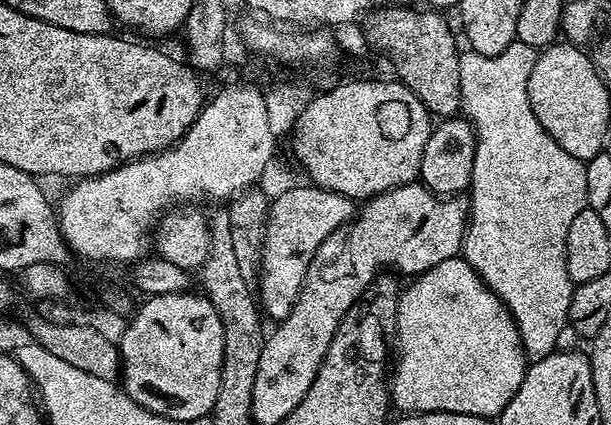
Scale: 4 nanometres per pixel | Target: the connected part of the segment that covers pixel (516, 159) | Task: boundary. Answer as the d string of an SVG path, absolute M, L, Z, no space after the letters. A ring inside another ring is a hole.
M514 40L500 55L459 52L461 112L465 120L476 123L476 155L468 190L468 220L462 240L461 256L480 275L480 279L506 305L520 331L522 350L531 362L544 359L559 348L562 328L568 325L568 307L575 281L568 275L566 244L572 219L587 208L588 175L586 162L568 155L536 119L528 99L528 79L536 67L539 50Z

